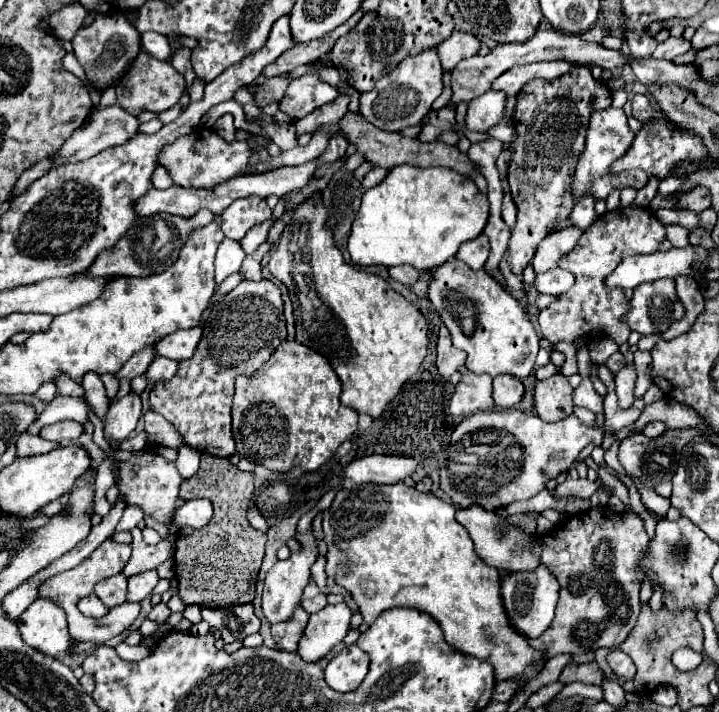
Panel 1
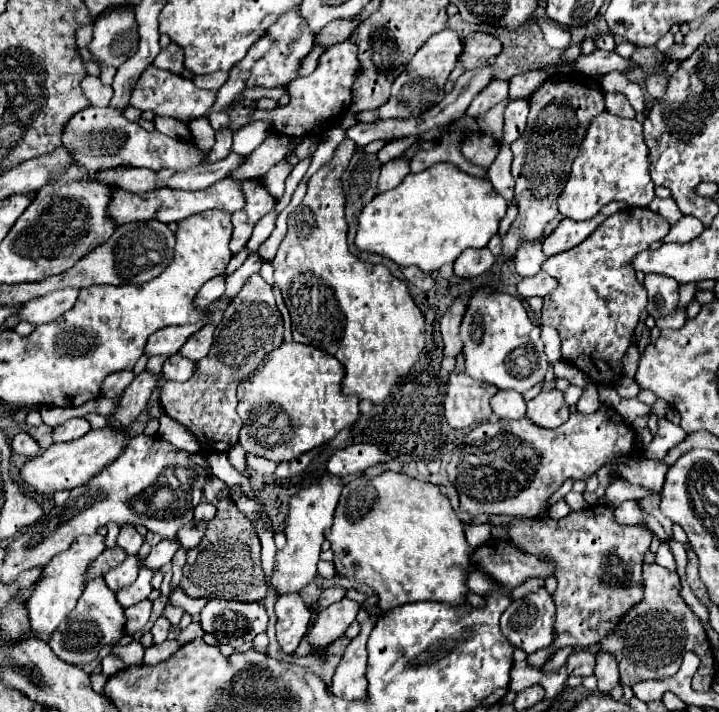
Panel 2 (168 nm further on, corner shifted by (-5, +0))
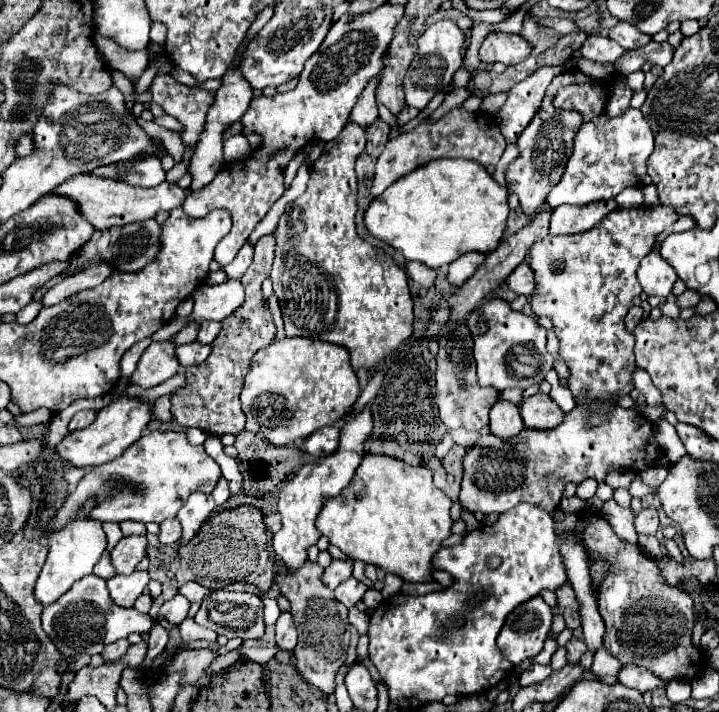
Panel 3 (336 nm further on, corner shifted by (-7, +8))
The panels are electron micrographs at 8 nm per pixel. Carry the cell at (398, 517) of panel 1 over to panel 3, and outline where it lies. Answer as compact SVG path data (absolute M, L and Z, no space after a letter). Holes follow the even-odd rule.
M365 454L347 488L343 488L337 498L325 502L317 518L317 530L347 556L375 564L383 572L399 576L403 582L435 582L433 556L439 552L441 542L449 538L453 526L449 508L451 498L433 484L431 470L427 466L415 468L385 454Z

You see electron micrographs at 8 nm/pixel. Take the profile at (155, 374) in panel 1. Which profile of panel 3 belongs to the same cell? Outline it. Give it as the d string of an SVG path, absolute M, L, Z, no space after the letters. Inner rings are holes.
M191 342L191 344L183 344L183 346L177 348L177 360L179 360L181 366L189 368L189 366L197 366L197 364L205 362L209 352L211 352L211 346Z

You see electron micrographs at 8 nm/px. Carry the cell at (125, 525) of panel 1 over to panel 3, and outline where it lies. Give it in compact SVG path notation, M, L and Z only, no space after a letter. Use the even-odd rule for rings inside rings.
M91 502L81 510L79 518L73 524L67 524L63 530L53 532L49 536L47 562L45 562L45 566L43 566L43 570L37 578L37 584L35 584L35 598L43 606L49 606L49 604L57 602L59 596L63 596L77 580L91 574L95 564L99 562L103 550L107 548L107 538L105 538L105 532L101 528L101 522L85 518L89 508L91 508Z

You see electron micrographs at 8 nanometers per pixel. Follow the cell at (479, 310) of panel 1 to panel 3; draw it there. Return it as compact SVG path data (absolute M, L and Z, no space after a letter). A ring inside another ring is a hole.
M491 298L477 306L469 318L467 318L467 328L473 338L473 356L477 362L477 376L479 384L483 386L493 386L499 392L505 388L529 388L535 382L543 382L545 374L553 368L553 358L547 352L547 330L533 318L523 312L515 312L511 304L503 298Z

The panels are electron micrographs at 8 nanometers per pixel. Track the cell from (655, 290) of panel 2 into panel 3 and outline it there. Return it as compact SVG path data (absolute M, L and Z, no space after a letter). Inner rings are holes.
M649 252L637 270L637 278L647 296L667 298L673 292L673 284L677 280L675 268L667 264L657 252Z

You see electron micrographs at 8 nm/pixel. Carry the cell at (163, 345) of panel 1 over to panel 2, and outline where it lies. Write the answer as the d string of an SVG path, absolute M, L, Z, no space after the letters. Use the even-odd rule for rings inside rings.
M207 322L201 332L187 340L187 344L181 348L181 354L191 360L201 360L203 356L207 356L213 343L215 329L214 324Z

